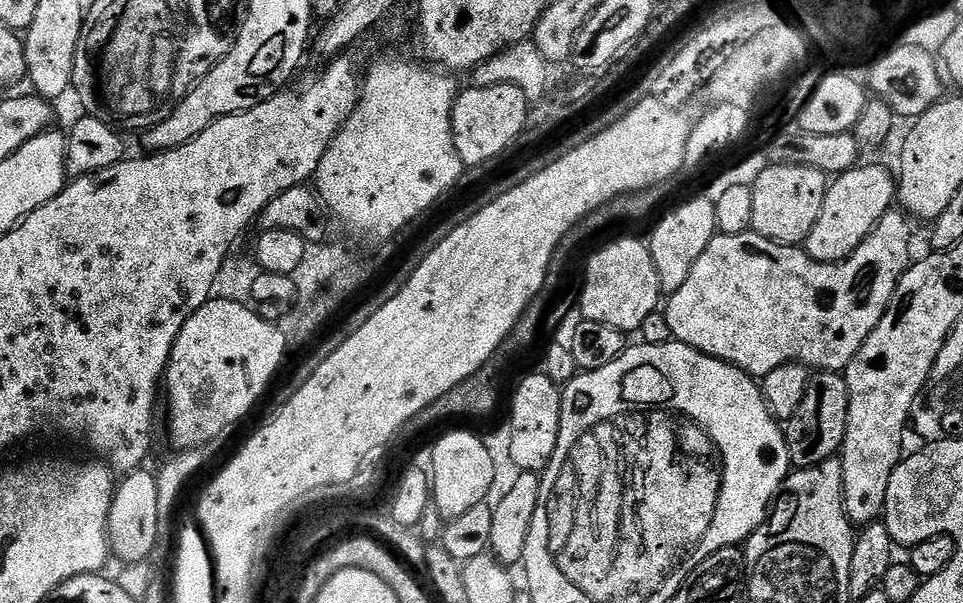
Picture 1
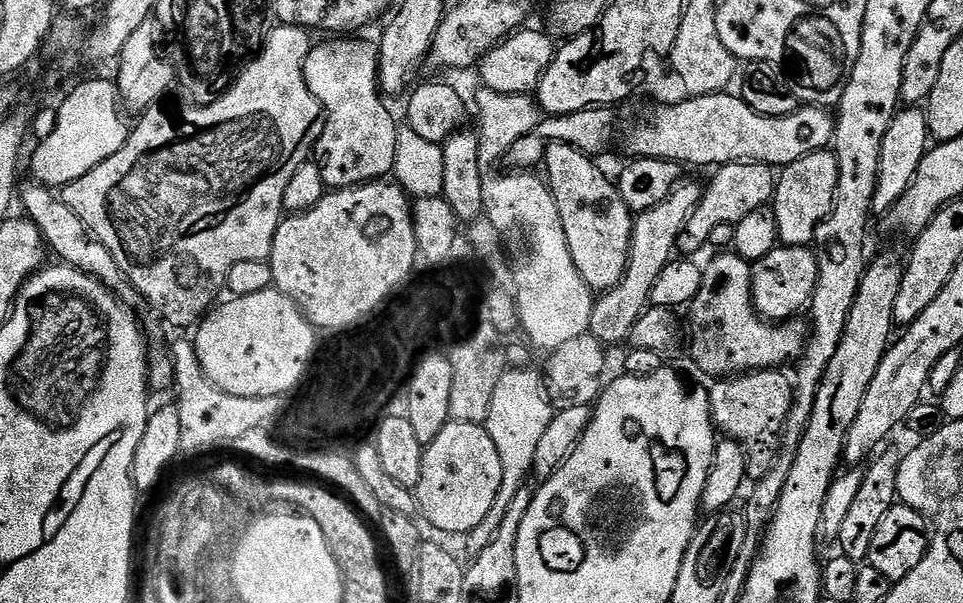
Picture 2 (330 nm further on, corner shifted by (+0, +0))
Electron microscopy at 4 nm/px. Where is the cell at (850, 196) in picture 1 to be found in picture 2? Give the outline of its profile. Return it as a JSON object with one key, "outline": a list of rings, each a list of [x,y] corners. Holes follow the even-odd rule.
{"outline":[[[777,246],[752,264],[752,305],[769,322],[788,322],[795,312],[800,312],[812,303],[812,295],[818,282],[818,262],[815,251],[808,246]]]}

